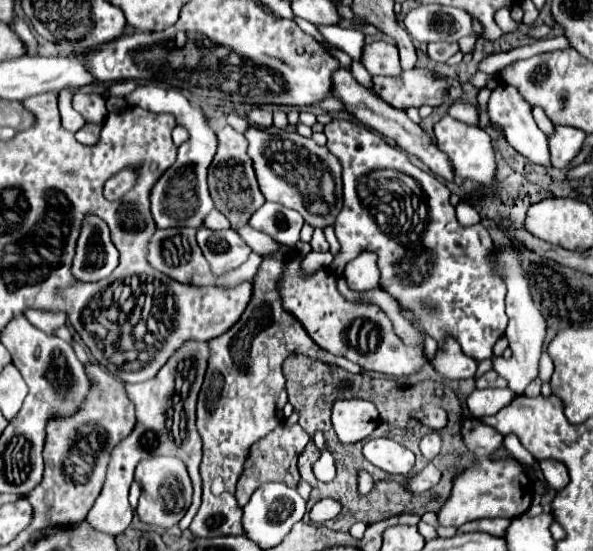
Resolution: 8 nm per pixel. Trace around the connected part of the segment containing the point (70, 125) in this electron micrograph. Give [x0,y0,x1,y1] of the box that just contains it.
[59,86,85,132]

